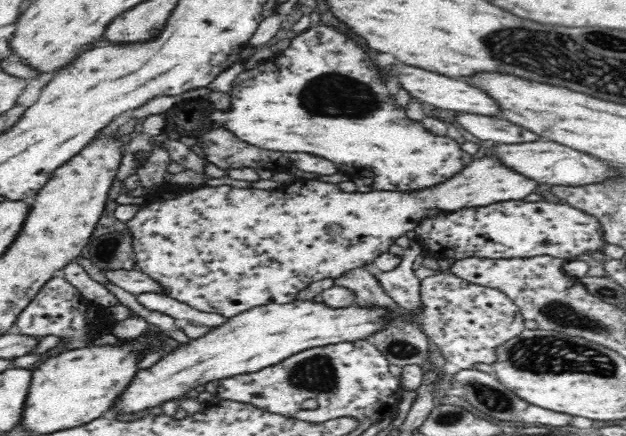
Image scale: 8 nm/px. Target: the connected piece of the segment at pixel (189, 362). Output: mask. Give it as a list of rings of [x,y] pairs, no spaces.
[[[290,302],[252,307],[220,326],[210,328],[203,336],[190,339],[148,368],[138,370],[132,378],[132,390],[124,394],[124,402],[112,410],[114,414],[138,414],[163,405],[170,398],[186,396],[196,386],[206,382],[232,378],[239,374],[253,373],[274,366],[286,358],[314,346],[336,342],[352,342],[369,338],[376,330],[387,325],[388,311],[380,306],[356,304],[334,310],[316,302]]]

